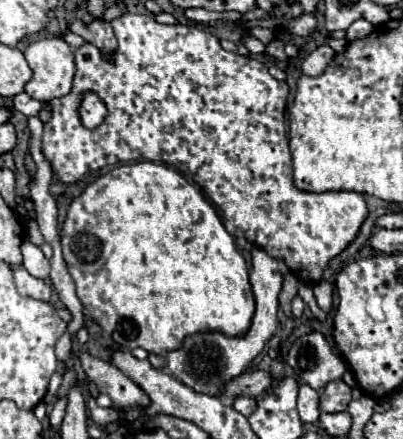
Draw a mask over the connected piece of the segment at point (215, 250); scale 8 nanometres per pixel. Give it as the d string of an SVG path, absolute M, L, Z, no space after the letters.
M136 162L136 164L124 164L108 174L102 174L98 180L94 180L80 196L72 200L66 212L64 226L60 230L62 238L62 252L64 260L68 264L68 272L76 284L76 296L80 298L84 312L104 330L112 336L112 340L126 350L134 348L144 348L152 354L168 354L170 350L176 350L182 346L182 340L190 334L196 332L208 332L208 330L218 330L228 336L242 336L250 328L250 320L254 314L254 296L252 296L252 286L248 282L248 266L242 258L242 254L236 250L232 236L226 232L220 216L214 205L202 196L202 192L192 186L180 172L172 170L166 164L156 164L156 162Z

